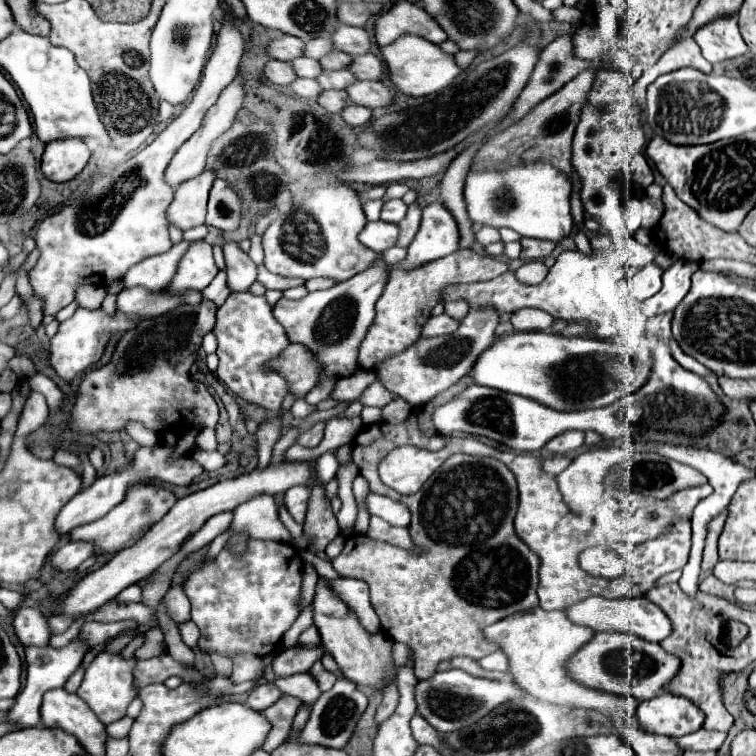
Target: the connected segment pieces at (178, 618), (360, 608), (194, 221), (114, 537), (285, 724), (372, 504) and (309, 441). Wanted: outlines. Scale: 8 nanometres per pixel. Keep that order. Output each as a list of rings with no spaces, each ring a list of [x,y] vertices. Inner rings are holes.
[[[172,586],[166,596],[162,598],[162,604],[166,608],[166,612],[170,614],[170,618],[176,622],[176,624],[182,624],[186,620],[190,620],[190,602],[188,598],[182,594],[182,588],[180,586]]]
[[[340,578],[340,580],[330,580],[332,590],[340,596],[340,600],[352,608],[360,620],[360,624],[370,632],[378,634],[380,632],[380,620],[368,600],[368,586],[362,580],[352,580],[352,578]]]
[[[202,172],[198,178],[182,182],[182,186],[176,188],[174,200],[166,210],[168,224],[180,228],[182,232],[198,224],[204,224],[206,202],[212,182],[214,182],[214,174],[210,172]]]
[[[146,484],[146,486],[136,486],[136,488],[130,488],[130,492],[126,494],[126,498],[116,506],[112,508],[106,516],[90,522],[90,524],[84,524],[84,526],[78,526],[70,532],[70,540],[86,540],[86,542],[94,542],[96,546],[96,554],[104,554],[104,552],[120,552],[128,546],[132,546],[136,540],[140,540],[144,536],[144,532],[154,526],[158,520],[162,520],[166,516],[166,512],[174,506],[176,498],[172,492],[160,488],[160,486],[154,486],[154,484]]]
[[[282,696],[278,702],[274,702],[274,706],[262,710],[262,716],[272,724],[264,744],[260,746],[266,752],[272,752],[276,746],[280,746],[286,740],[286,734],[292,726],[292,720],[300,708],[300,700],[294,696]]]
[[[374,492],[368,494],[366,502],[368,502],[368,512],[374,514],[374,516],[380,516],[388,524],[402,526],[402,528],[410,526],[410,510],[404,504],[392,500],[388,496],[374,494]]]
[[[320,421],[314,425],[306,433],[302,433],[297,439],[296,444],[300,444],[307,448],[314,448],[320,444],[324,436],[326,422]]]

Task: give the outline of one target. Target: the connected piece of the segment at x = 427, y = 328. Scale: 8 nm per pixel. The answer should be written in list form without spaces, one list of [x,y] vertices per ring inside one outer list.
[[[444,312],[444,314],[432,316],[432,318],[424,324],[422,336],[432,336],[432,334],[452,334],[456,328],[458,328],[458,320],[452,318],[452,316],[448,316],[448,314]]]

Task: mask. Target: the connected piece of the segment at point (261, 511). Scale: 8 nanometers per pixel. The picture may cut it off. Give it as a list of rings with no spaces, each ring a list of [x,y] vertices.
[[[258,494],[258,496],[242,502],[234,510],[230,528],[210,543],[205,559],[214,559],[234,532],[246,532],[250,538],[260,538],[260,540],[290,542],[290,532],[280,522],[278,508],[274,504],[274,498],[270,498],[270,494]]]

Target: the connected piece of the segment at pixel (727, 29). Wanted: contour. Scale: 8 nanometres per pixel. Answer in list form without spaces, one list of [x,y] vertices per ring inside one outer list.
[[[718,18],[710,22],[710,26],[698,30],[694,40],[702,48],[704,58],[712,64],[738,58],[748,52],[748,46],[738,30],[738,18]]]

